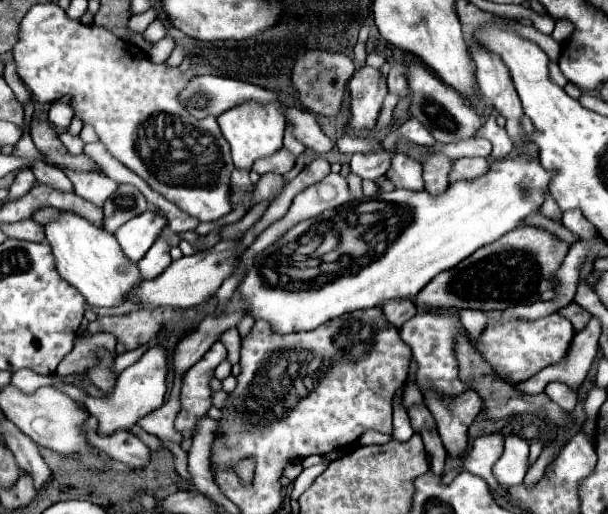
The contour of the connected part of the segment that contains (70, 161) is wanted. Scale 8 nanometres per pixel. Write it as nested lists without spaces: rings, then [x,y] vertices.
[[[31,121],[31,139],[33,139],[35,147],[41,151],[43,161],[45,161],[47,165],[53,165],[53,167],[59,167],[59,169],[67,167],[67,169],[73,169],[73,171],[95,171],[95,173],[105,175],[105,173],[101,171],[101,167],[99,167],[93,159],[89,159],[87,155],[77,155],[77,157],[71,155],[71,153],[65,149],[65,145],[59,141],[57,131],[55,131],[49,123],[43,123],[43,121]]]

